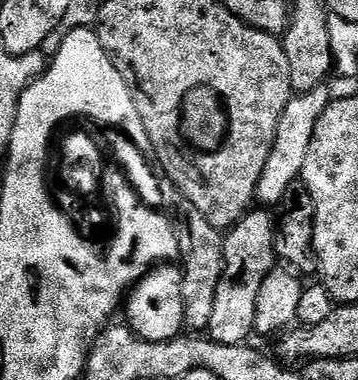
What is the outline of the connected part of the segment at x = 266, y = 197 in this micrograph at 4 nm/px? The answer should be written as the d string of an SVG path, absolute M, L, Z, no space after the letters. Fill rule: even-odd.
M320 84L305 94L294 93L287 108L283 108L283 116L279 116L274 146L271 148L271 154L267 157L266 166L257 184L255 198L262 207L276 207L277 203L283 200L283 192L287 192L290 184L300 179L303 160L307 158L307 148L311 146L315 124L319 124L319 116L323 116L331 101L327 87L328 85Z

